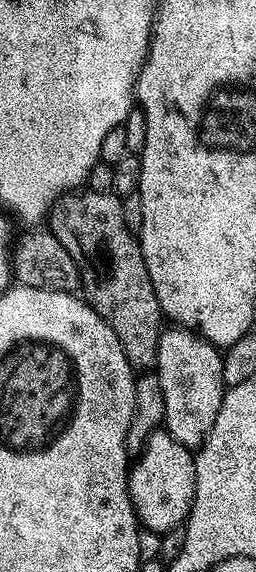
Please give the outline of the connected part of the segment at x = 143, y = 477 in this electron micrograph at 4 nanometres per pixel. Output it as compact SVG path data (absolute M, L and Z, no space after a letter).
M158 430L150 434L145 451L129 469L129 497L142 529L162 534L184 525L195 498L195 456L190 448L175 442L171 434Z

